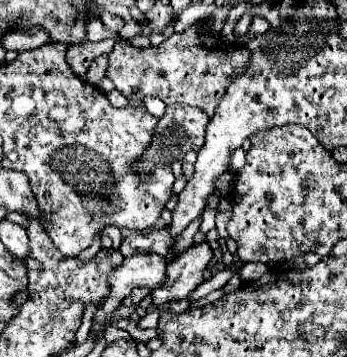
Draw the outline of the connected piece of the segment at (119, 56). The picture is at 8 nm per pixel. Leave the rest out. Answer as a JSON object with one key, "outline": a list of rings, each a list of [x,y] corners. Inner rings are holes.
{"outline":[[[196,22],[180,34],[172,34],[160,46],[136,48],[128,40],[116,42],[114,50],[108,54],[106,76],[128,100],[156,96],[166,104],[180,102],[196,106],[212,116],[216,104],[234,80],[234,72],[238,68],[244,70],[248,64],[250,50],[244,44],[230,44],[224,40],[224,36],[208,30],[204,22]]]}

